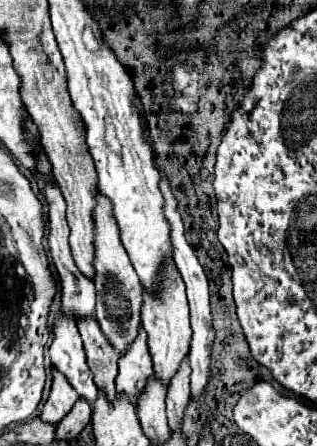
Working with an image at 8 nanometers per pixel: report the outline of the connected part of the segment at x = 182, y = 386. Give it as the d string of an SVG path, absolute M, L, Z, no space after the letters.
M189 357L181 361L181 369L173 375L173 381L169 381L169 391L167 391L167 419L169 419L169 429L177 429L181 425L183 411L189 401Z

